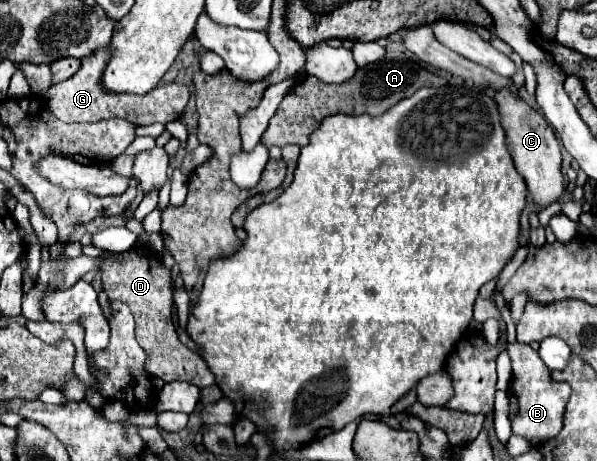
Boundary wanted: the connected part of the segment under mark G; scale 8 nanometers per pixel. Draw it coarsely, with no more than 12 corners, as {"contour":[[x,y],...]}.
{"contour":[[112,51],[82,59],[44,95],[64,123],[120,117],[134,125],[180,119],[190,87],[108,93],[100,77]]}

